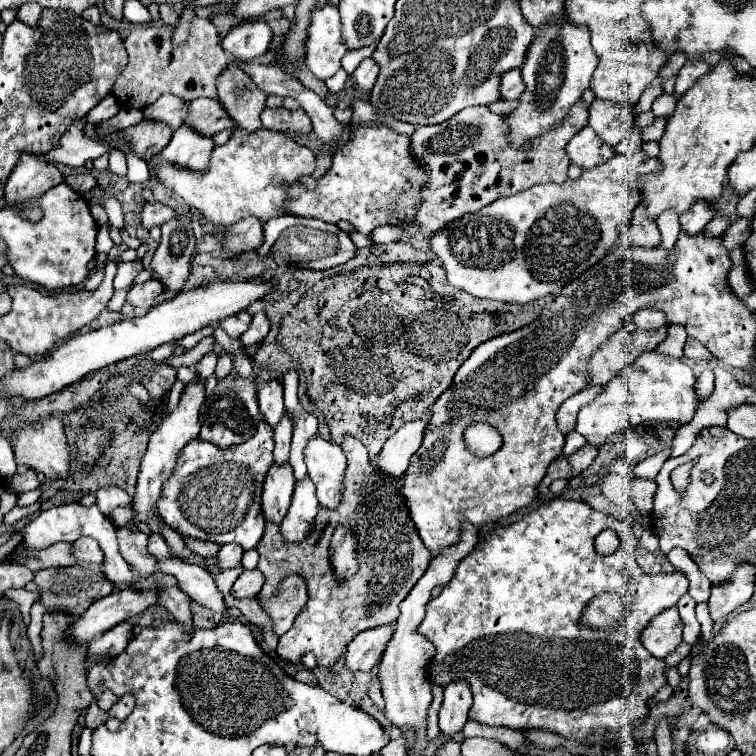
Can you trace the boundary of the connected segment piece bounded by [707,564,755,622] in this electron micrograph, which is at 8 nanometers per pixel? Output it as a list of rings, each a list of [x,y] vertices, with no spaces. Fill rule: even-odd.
[[[741,564],[727,584],[713,586],[707,602],[713,622],[727,616],[737,606],[745,604],[753,596],[753,582],[755,582],[755,568],[749,564]]]

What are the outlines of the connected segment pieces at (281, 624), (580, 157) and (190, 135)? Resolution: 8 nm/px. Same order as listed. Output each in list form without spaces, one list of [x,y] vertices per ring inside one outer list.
[[[289,576],[281,582],[279,596],[261,604],[261,608],[271,616],[273,632],[281,636],[291,628],[295,616],[301,612],[305,602],[307,602],[305,580],[301,576]]]
[[[585,126],[579,134],[575,134],[567,148],[565,148],[569,160],[577,166],[585,168],[595,168],[597,164],[605,164],[611,156],[613,156],[613,148],[609,144],[605,144],[595,132],[593,128]]]
[[[181,124],[175,132],[171,142],[157,154],[153,156],[147,164],[149,164],[149,172],[151,178],[157,180],[155,176],[155,166],[159,162],[171,162],[175,166],[183,166],[187,170],[193,172],[205,172],[209,168],[209,158],[213,152],[213,140],[205,138],[193,130],[189,130],[189,126]]]

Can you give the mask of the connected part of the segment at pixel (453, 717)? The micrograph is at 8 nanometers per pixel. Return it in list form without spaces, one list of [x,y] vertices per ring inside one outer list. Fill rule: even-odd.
[[[457,680],[445,688],[445,698],[439,708],[439,730],[447,738],[461,732],[467,722],[467,712],[473,704],[471,688],[467,682]]]

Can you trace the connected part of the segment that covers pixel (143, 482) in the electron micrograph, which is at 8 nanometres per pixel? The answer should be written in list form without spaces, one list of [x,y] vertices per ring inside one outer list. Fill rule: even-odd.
[[[199,380],[193,382],[193,384],[187,384],[185,390],[183,390],[183,394],[181,394],[179,406],[151,434],[147,452],[145,452],[145,456],[141,460],[141,470],[139,470],[139,480],[137,480],[137,492],[135,492],[135,498],[133,498],[133,504],[131,504],[131,508],[133,508],[133,522],[127,526],[129,532],[141,532],[139,524],[147,524],[149,516],[155,512],[157,500],[159,500],[161,490],[163,490],[163,482],[171,476],[179,450],[189,440],[197,438],[197,434],[199,434],[199,428],[201,428],[199,426],[199,408],[201,408],[203,402],[205,402],[205,388],[203,388],[203,384]]]

